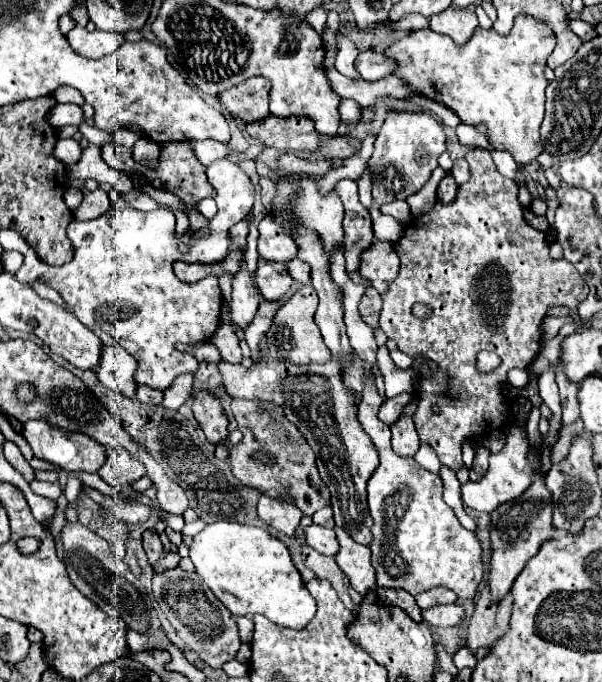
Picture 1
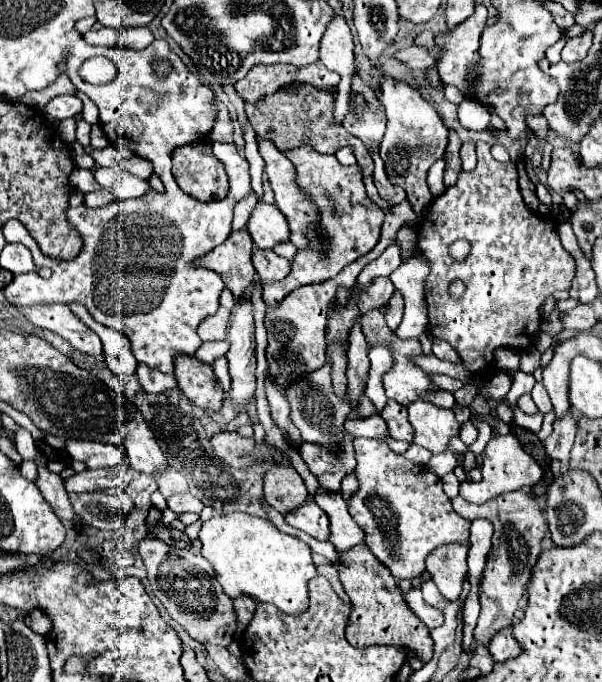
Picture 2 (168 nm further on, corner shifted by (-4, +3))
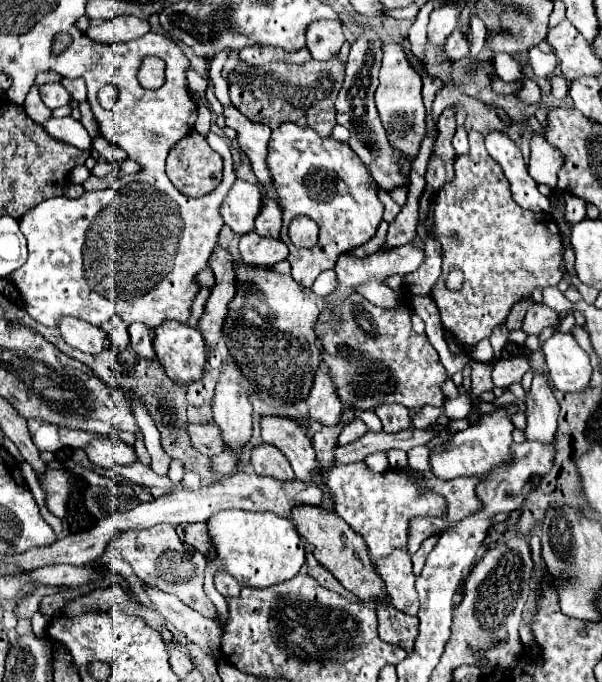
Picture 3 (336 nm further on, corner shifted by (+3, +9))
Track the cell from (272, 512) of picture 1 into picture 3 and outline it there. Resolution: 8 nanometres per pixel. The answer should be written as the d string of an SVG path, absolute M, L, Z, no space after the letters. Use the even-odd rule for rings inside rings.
M260 443L252 449L252 467L256 475L268 475L280 481L294 479L294 471L286 455L278 447L272 447L270 443Z

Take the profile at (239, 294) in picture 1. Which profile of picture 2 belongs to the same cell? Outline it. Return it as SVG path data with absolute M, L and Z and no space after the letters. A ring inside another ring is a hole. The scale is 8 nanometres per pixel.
M241 297L231 311L227 341L231 343L225 355L229 359L231 399L241 407L255 393L255 323L249 297Z

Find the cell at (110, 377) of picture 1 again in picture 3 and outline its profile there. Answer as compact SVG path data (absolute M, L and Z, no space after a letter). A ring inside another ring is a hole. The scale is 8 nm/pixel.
M114 315L112 319L108 319L102 325L102 329L106 331L108 339L112 339L112 343L120 351L124 351L124 347L128 347L128 343L130 343L130 339L128 339L128 325L124 323L124 319L120 319L120 315Z

